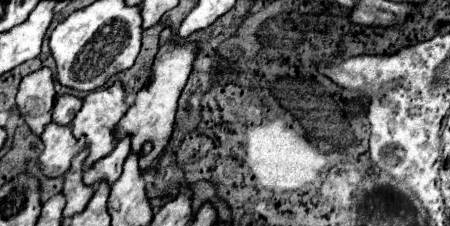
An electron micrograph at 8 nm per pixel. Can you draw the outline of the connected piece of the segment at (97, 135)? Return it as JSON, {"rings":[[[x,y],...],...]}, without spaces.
{"rings":[[[116,80],[112,86],[108,88],[98,88],[98,90],[92,90],[86,98],[84,98],[84,104],[82,104],[82,110],[76,114],[76,118],[72,120],[72,132],[74,136],[86,136],[86,142],[90,144],[90,154],[84,162],[84,168],[90,168],[96,160],[100,160],[102,156],[110,154],[116,146],[116,126],[120,122],[120,118],[126,114],[130,106],[126,104],[126,92],[124,92],[124,86],[120,80]]]}

